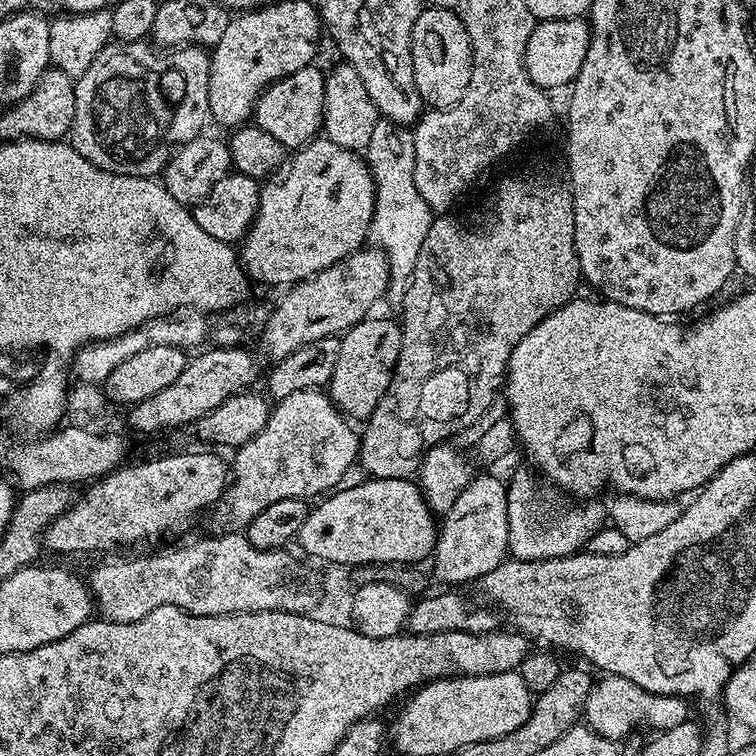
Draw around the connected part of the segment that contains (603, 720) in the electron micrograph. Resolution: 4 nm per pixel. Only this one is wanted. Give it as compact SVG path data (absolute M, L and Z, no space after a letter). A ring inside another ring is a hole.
M605 675L600 679L587 696L583 715L590 729L607 740L618 742L640 728L650 728L652 732L673 729L689 717L683 697L655 695L621 676Z

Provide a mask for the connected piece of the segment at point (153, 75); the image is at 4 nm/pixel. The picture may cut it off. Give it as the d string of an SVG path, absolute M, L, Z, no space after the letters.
M135 40L132 44L110 42L75 81L71 146L82 154L82 158L86 158L86 162L107 172L123 176L159 177L172 159L173 152L181 144L188 144L201 135L205 131L204 123L209 123L209 53L199 46L184 46L164 54L168 56L159 56L152 52L151 47L153 45L144 40Z

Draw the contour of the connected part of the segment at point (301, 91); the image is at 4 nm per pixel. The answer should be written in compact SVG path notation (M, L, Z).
M309 66L273 82L256 101L255 126L276 138L285 150L299 150L317 139L324 123L324 77L323 71Z

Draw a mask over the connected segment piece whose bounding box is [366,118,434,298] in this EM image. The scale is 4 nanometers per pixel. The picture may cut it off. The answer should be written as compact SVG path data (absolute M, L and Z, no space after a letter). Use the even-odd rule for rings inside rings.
M377 119L366 149L366 163L376 193L367 239L376 243L373 245L384 253L388 261L389 285L386 292L389 297L403 297L408 279L412 277L418 250L422 250L422 242L434 219L433 209L428 207L422 194L418 194L418 186L414 186L415 161L412 132L407 127L393 124L391 120Z

